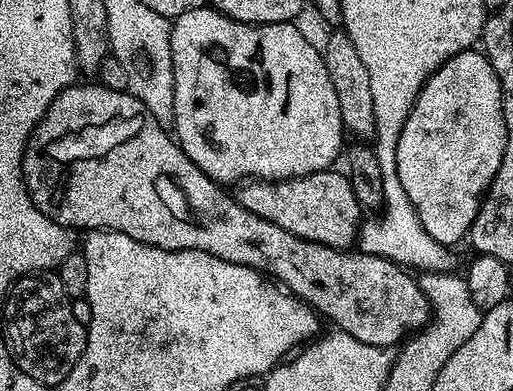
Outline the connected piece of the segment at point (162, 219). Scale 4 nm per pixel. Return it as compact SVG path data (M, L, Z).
M74 82L69 88L64 88L54 98L54 102L46 110L46 114L41 118L36 129L32 132L32 137L28 139L28 145L24 151L24 184L28 192L32 195L34 206L42 210L54 222L73 230L107 230L110 232L121 232L130 238L134 238L143 244L165 248L171 252L178 250L202 250L206 254L214 254L226 262L234 262L242 266L250 266L257 272L267 274L273 281L279 282L297 300L304 301L309 308L315 310L325 321L328 320L339 331L350 334L350 338L358 338L358 342L366 342L370 346L379 348L392 348L399 345L409 334L415 334L429 323L430 305L428 297L420 289L417 277L409 274L401 265L395 264L393 260L387 260L381 256L369 256L359 250L341 250L330 248L327 244L319 244L313 240L303 240L300 236L290 234L290 230L282 230L282 226L274 226L274 222L266 222L266 218L258 218L250 214L237 202L235 195L228 196L223 187L217 181L211 180L203 170L197 166L189 156L180 149L179 143L174 139L173 133L163 124L159 124L142 106L142 102L131 92L119 92L110 90L105 84L93 82L93 84L80 84Z

